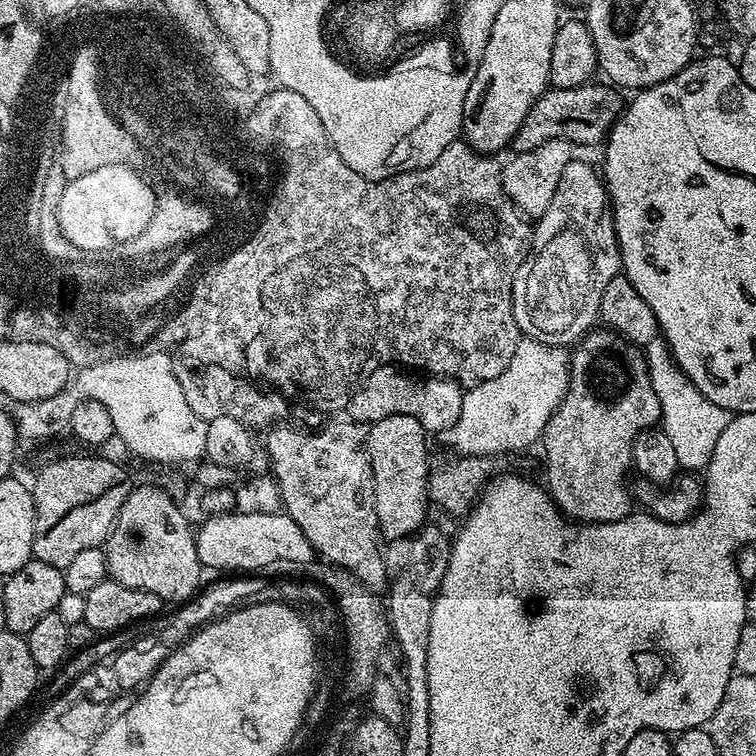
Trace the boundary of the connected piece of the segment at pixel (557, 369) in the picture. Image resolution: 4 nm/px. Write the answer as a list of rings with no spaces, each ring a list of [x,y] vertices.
[[[521,338],[514,358],[506,370],[492,379],[469,387],[463,396],[462,413],[454,426],[438,434],[438,440],[461,456],[495,456],[502,452],[522,450],[541,439],[546,425],[556,412],[568,389],[570,356],[563,347],[546,342]]]

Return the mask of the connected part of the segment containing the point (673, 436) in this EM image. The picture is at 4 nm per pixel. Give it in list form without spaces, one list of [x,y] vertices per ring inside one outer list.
[[[659,336],[651,339],[644,346],[647,358],[648,373],[651,376],[651,385],[658,395],[661,414],[660,427],[673,444],[674,454],[677,455],[681,469],[686,472],[698,472],[707,467],[712,459],[714,445],[718,442],[719,435],[726,430],[732,421],[733,413],[724,407],[715,406],[702,394],[700,390],[677,366],[668,349],[664,338]]]

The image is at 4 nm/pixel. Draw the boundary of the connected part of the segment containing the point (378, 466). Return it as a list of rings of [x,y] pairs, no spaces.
[[[406,414],[383,416],[368,429],[368,457],[374,478],[374,506],[385,541],[411,536],[425,527],[428,499],[428,440],[420,419]]]

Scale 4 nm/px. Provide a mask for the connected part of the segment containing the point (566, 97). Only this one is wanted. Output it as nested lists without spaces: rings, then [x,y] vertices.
[[[589,82],[577,88],[549,87],[538,98],[538,102],[530,106],[530,114],[522,118],[522,126],[518,126],[518,134],[514,134],[512,139],[511,151],[535,150],[537,146],[542,146],[542,142],[551,140],[569,140],[573,146],[599,145],[616,125],[616,119],[622,111],[622,100],[620,104],[621,93],[615,87],[596,83]]]

